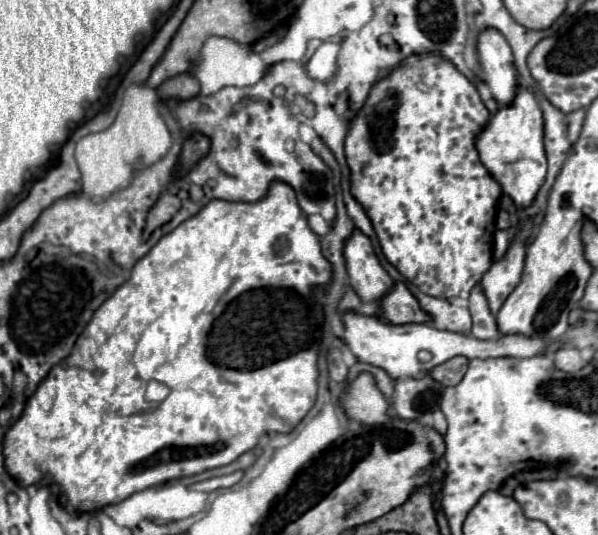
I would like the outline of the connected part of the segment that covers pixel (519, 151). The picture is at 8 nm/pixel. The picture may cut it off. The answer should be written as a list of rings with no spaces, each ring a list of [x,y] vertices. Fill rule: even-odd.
[[[519,83],[513,103],[499,107],[497,113],[489,117],[487,129],[483,129],[479,141],[475,141],[475,149],[483,165],[503,187],[503,193],[507,193],[517,207],[525,207],[535,199],[545,181],[547,157],[543,147],[543,113],[527,87]]]

